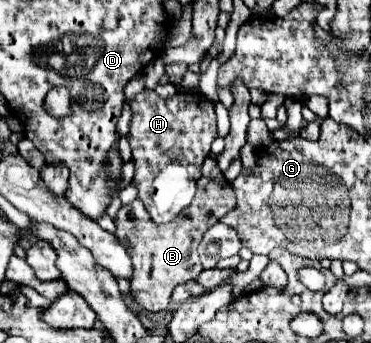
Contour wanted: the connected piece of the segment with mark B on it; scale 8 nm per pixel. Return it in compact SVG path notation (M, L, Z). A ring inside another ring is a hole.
M207 156L203 166L201 166L201 178L197 180L197 192L195 192L193 202L185 208L183 216L177 216L173 222L155 224L151 220L145 204L139 198L121 206L117 222L115 222L115 226L117 226L115 236L121 240L121 244L125 244L125 248L129 248L129 256L133 260L133 272L135 272L133 278L131 278L131 298L141 312L167 310L169 302L171 302L171 292L175 290L175 286L179 286L183 282L189 282L189 280L195 280L201 274L203 268L201 268L201 260L199 260L199 254L197 254L197 246L201 242L201 236L207 228L211 228L217 220L221 220L221 216L225 216L233 208L233 204L235 204L235 200L233 200L231 184L225 180L225 176L221 172L217 172L213 156Z

